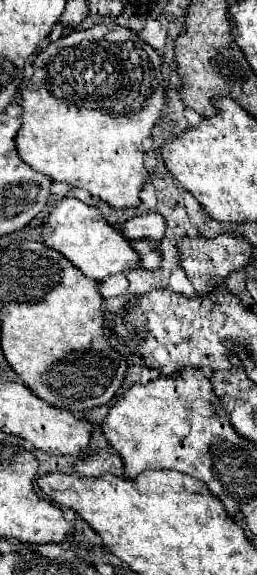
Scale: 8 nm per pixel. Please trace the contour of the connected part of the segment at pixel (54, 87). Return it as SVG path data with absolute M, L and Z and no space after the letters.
M98 24L88 30L76 30L50 42L32 62L34 74L26 88L20 90L22 126L16 134L16 150L20 158L34 170L56 182L84 188L112 208L136 208L140 190L152 174L142 164L142 140L152 136L154 124L166 108L164 76L160 54L140 42L134 32L116 24Z

